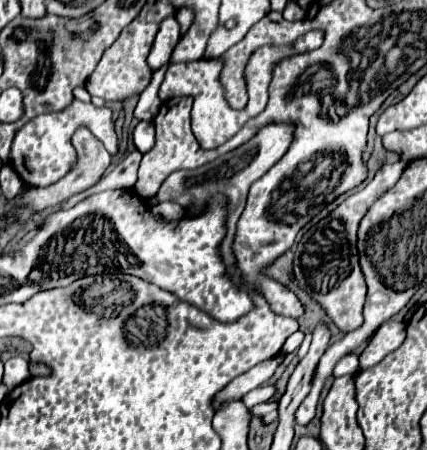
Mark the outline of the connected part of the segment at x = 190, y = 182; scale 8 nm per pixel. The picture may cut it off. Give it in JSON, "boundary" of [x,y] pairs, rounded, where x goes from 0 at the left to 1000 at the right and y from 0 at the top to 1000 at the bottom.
{"boundary":[[[635,271],[621,284],[611,284],[597,298],[597,307],[588,307],[569,324],[513,347],[508,356],[499,356],[489,364],[480,364],[471,373],[457,373],[457,378],[410,378],[410,382],[400,382],[377,413],[377,436],[386,436],[386,444],[424,453],[443,480],[452,480],[452,476],[461,480],[480,467],[485,449],[494,444],[494,436],[504,427],[532,431],[532,440],[541,449],[536,453],[541,471],[536,471],[536,484],[532,484],[532,524],[527,524],[522,538],[536,547],[550,529],[560,480],[574,467],[574,449],[578,449],[578,431],[583,431],[588,409],[597,400],[607,400],[644,360],[653,360],[663,351],[663,342],[672,338],[672,329],[686,316],[686,293],[691,293],[686,276],[663,276],[663,271],[639,276]]]}

